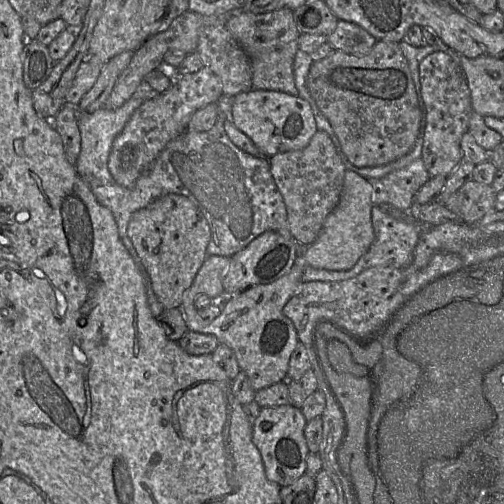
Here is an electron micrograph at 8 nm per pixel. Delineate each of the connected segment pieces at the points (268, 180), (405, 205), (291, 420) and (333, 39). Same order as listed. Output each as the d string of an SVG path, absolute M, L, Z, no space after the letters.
M142 88L119 108L102 107L93 113L80 113L78 118L81 150L75 163L76 171L97 201L113 214L119 236L135 262L136 251L127 235L129 220L139 209L169 194L190 199L207 220L211 232L207 256L230 258L266 231L275 231L287 239L293 239L287 225L286 207L272 177L268 159L242 151L227 136L224 125L231 121L233 97L230 96L223 95L217 101L217 122L209 131L186 130L168 142L132 186L123 187L114 181L108 169L113 141L134 111L153 95L158 93Z
M419 158L384 178L367 180L372 186L371 200L374 205L386 204L398 210L408 211L413 203L413 196L429 178L424 162Z
M291 404L263 407L253 422L253 443L258 448L269 481L280 487L291 484L306 473L309 449L305 439L307 420L300 408Z
M339 20L335 30L327 36L326 42L334 50L352 55L365 55L371 51L377 40L357 24Z

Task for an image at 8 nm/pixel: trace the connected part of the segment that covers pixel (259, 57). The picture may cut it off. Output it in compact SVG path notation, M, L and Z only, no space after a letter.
M283 7L262 14L242 12L230 18L225 27L250 59L253 89L298 95L294 81L293 63L298 51L300 33L297 30L292 10Z

